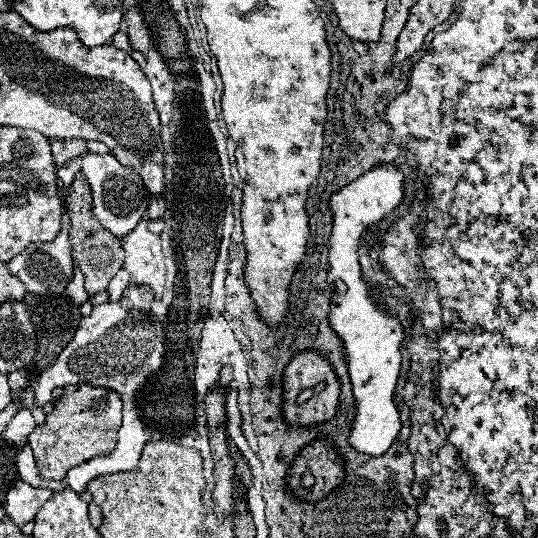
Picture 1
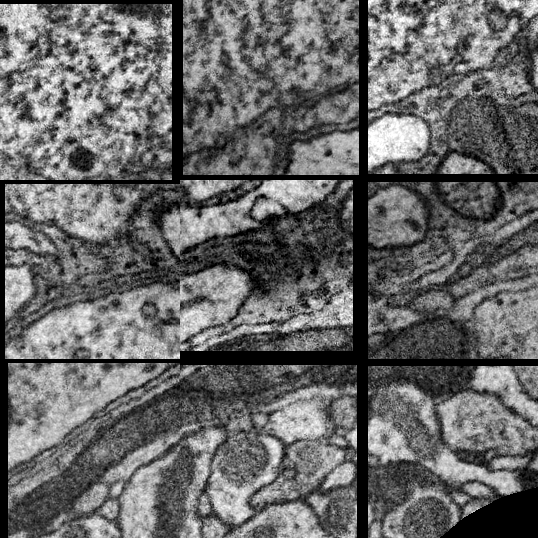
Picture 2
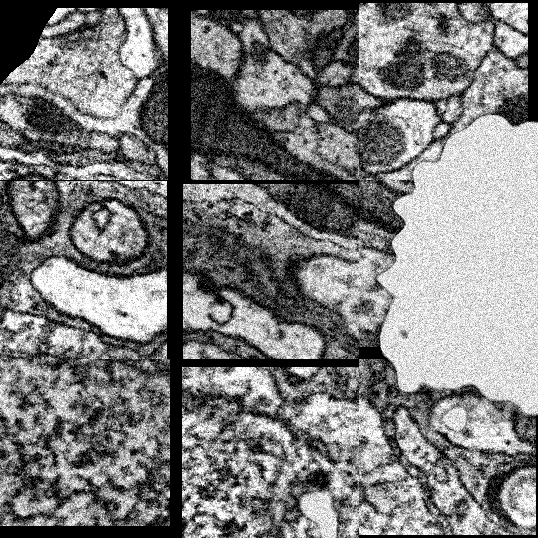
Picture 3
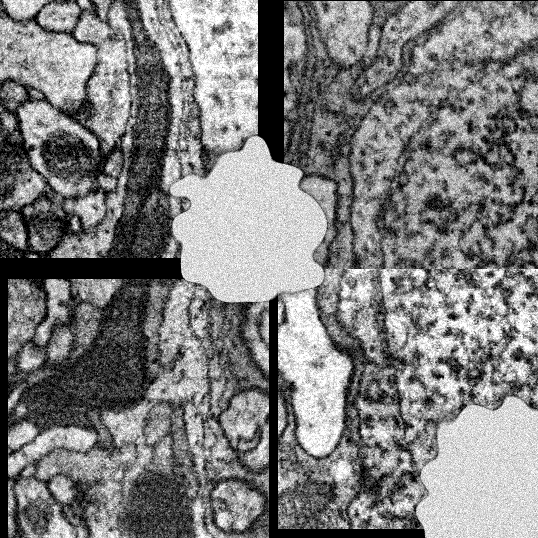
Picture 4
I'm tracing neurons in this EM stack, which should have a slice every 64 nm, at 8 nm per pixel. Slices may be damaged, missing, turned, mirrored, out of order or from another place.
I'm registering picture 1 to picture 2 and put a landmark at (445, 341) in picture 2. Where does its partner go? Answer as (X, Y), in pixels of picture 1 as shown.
(169, 411)

